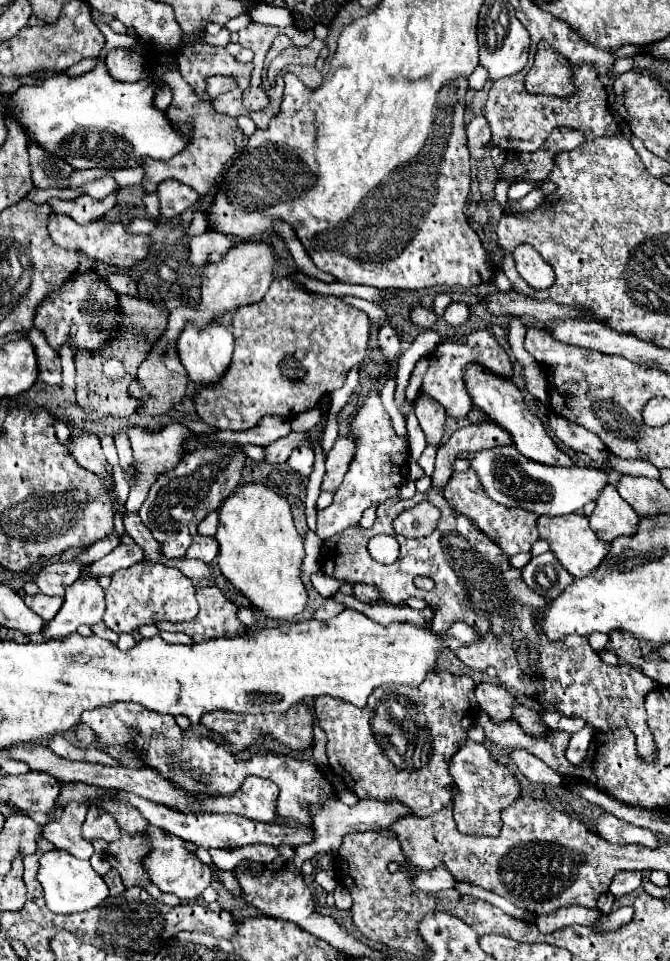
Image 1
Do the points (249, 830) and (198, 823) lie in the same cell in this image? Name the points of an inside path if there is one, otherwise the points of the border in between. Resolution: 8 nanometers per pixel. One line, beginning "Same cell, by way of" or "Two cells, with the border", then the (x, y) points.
Same cell, by way of (248, 838)

